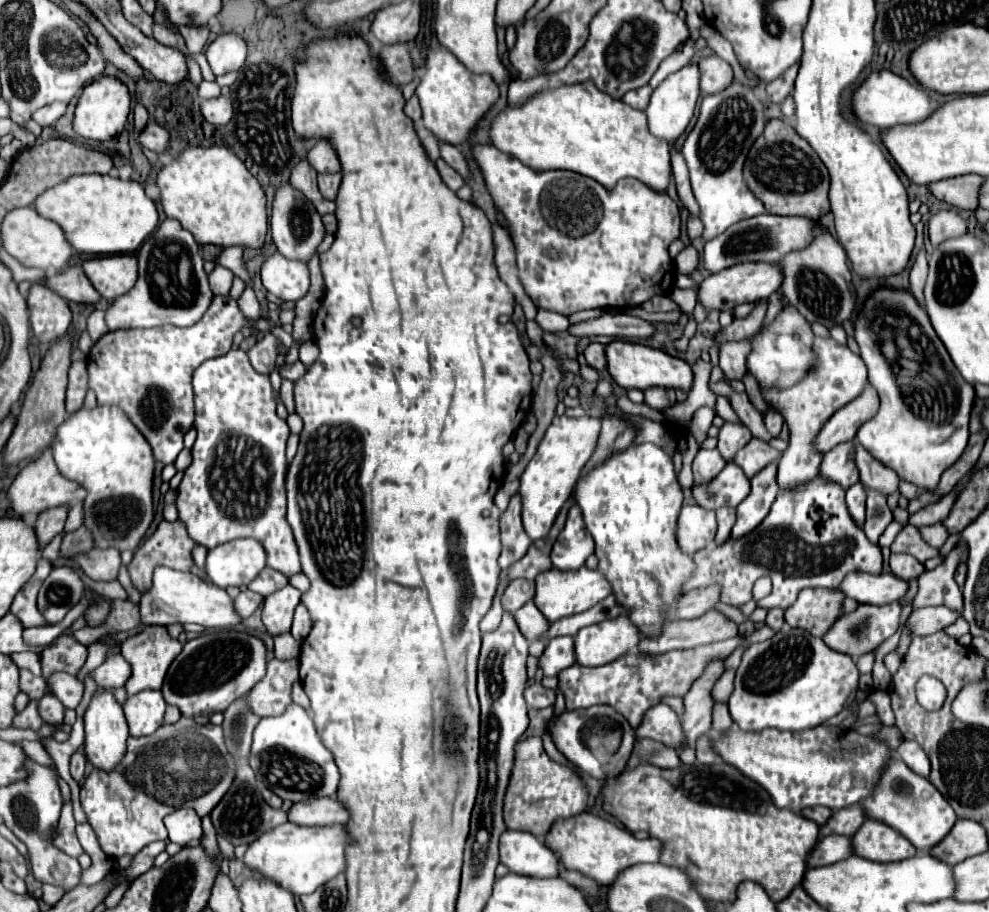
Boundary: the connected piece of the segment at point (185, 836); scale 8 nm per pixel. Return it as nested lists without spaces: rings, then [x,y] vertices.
[[[180,808],[164,818],[164,824],[168,828],[170,842],[176,842],[180,846],[186,846],[192,840],[200,840],[202,836],[202,824],[194,810]]]

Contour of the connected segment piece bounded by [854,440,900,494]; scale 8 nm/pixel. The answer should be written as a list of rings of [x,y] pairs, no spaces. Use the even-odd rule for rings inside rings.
[[[854,440],[854,452],[856,452],[856,466],[860,470],[860,482],[862,484],[866,484],[868,488],[880,490],[884,494],[890,494],[890,492],[898,490],[898,480],[900,478],[892,468],[884,466],[880,460],[870,456],[858,440]]]

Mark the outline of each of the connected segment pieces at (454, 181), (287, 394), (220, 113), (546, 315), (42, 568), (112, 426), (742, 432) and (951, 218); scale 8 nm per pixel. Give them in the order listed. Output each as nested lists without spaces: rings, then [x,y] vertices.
[[[438,158],[434,164],[436,164],[436,168],[438,168],[438,172],[440,172],[442,180],[444,180],[444,184],[446,184],[450,190],[456,192],[458,188],[464,186],[464,178],[458,176],[458,172],[454,172],[454,168],[450,168],[442,158]]]
[[[282,380],[282,390],[280,390],[280,400],[284,402],[288,414],[294,412],[294,394],[292,394],[292,382],[290,380]]]
[[[218,96],[202,102],[202,114],[212,126],[226,126],[234,114],[232,100],[228,96]]]
[[[538,310],[538,316],[536,316],[536,322],[542,326],[542,330],[546,332],[562,332],[562,330],[568,330],[570,328],[570,320],[562,314],[554,314],[554,312],[548,312],[548,310]]]
[[[40,558],[34,576],[24,584],[24,588],[16,594],[16,598],[12,602],[10,612],[14,612],[20,618],[20,622],[24,624],[24,628],[46,624],[44,618],[42,618],[42,614],[36,608],[36,594],[38,594],[42,582],[46,580],[46,576],[50,574],[50,570],[52,570],[52,564],[46,558]]]
[[[96,406],[92,410],[84,410],[80,408],[78,412],[70,414],[58,428],[56,428],[56,436],[50,444],[52,448],[52,454],[54,454],[54,460],[56,460],[56,466],[58,470],[62,472],[62,476],[78,482],[86,492],[86,502],[84,502],[84,526],[92,530],[94,534],[94,540],[96,540],[96,546],[98,548],[118,548],[120,552],[122,550],[136,550],[136,546],[140,544],[142,536],[146,534],[152,518],[154,518],[154,512],[152,512],[152,476],[154,476],[154,456],[152,456],[152,450],[150,450],[150,444],[146,442],[146,438],[134,428],[134,424],[124,416],[124,412],[118,408],[118,406]]]
[[[724,422],[718,434],[718,450],[724,456],[726,462],[732,460],[732,456],[746,444],[750,442],[752,434],[742,422]]]
[[[938,210],[936,214],[930,216],[928,222],[928,232],[930,232],[930,242],[932,246],[938,246],[940,242],[960,236],[966,232],[966,222],[956,210]]]

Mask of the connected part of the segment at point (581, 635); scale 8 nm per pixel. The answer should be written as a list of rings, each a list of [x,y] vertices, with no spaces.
[[[628,616],[586,626],[574,636],[574,656],[582,666],[602,666],[632,652],[640,642],[640,630]]]

